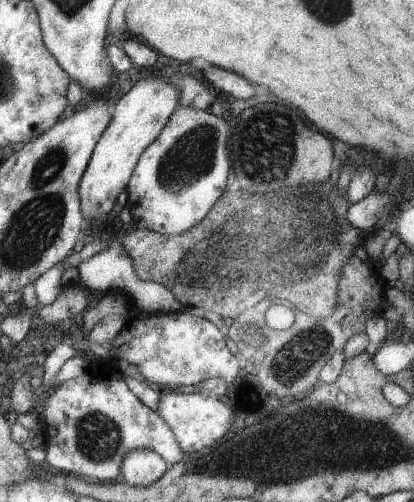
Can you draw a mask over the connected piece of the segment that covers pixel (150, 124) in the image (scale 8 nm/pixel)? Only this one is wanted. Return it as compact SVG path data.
M150 78L137 80L129 91L117 101L111 121L105 126L104 133L100 135L95 149L92 150L92 157L89 158L88 165L85 166L84 173L81 174L79 185L77 186L81 215L95 229L97 223L101 223L109 215L109 211L111 211L111 207L115 203L115 197L119 193L123 193L123 187L127 187L127 179L132 175L140 155L151 143L156 141L160 131L167 125L168 119L178 106L179 95L180 92L173 83L168 84L162 78Z

